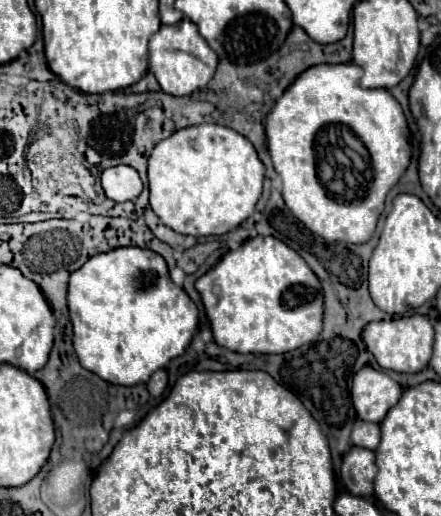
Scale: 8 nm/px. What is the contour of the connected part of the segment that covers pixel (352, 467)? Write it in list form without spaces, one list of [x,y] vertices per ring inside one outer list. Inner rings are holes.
[[[352,447],[344,455],[342,463],[342,481],[352,495],[372,497],[374,495],[374,477],[378,469],[374,463],[374,451],[364,447]]]

